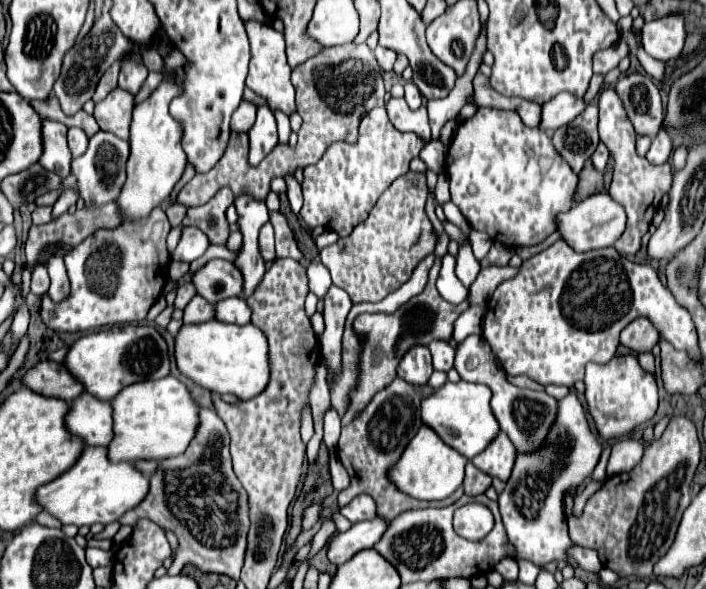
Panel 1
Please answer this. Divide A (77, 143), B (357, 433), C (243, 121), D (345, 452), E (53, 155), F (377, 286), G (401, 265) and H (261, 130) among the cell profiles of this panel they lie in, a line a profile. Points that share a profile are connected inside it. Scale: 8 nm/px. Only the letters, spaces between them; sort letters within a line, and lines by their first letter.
A
B D
C
E
F G
H

